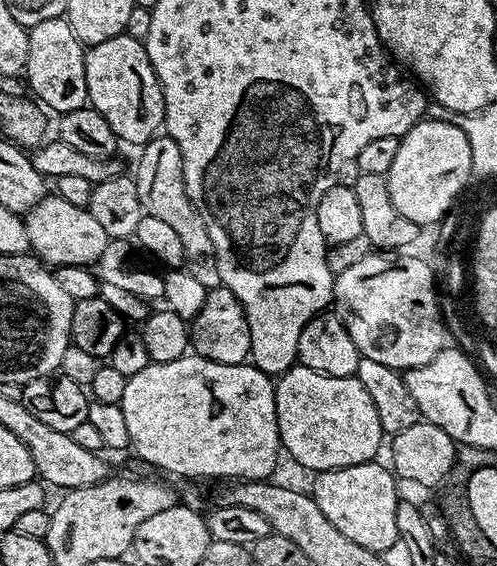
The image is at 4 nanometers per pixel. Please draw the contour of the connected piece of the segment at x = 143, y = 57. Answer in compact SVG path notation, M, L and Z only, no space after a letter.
M125 33L100 41L86 51L84 77L88 81L86 94L89 106L94 107L112 125L112 133L123 143L144 145L164 127L164 97L162 86L148 61L146 44Z

